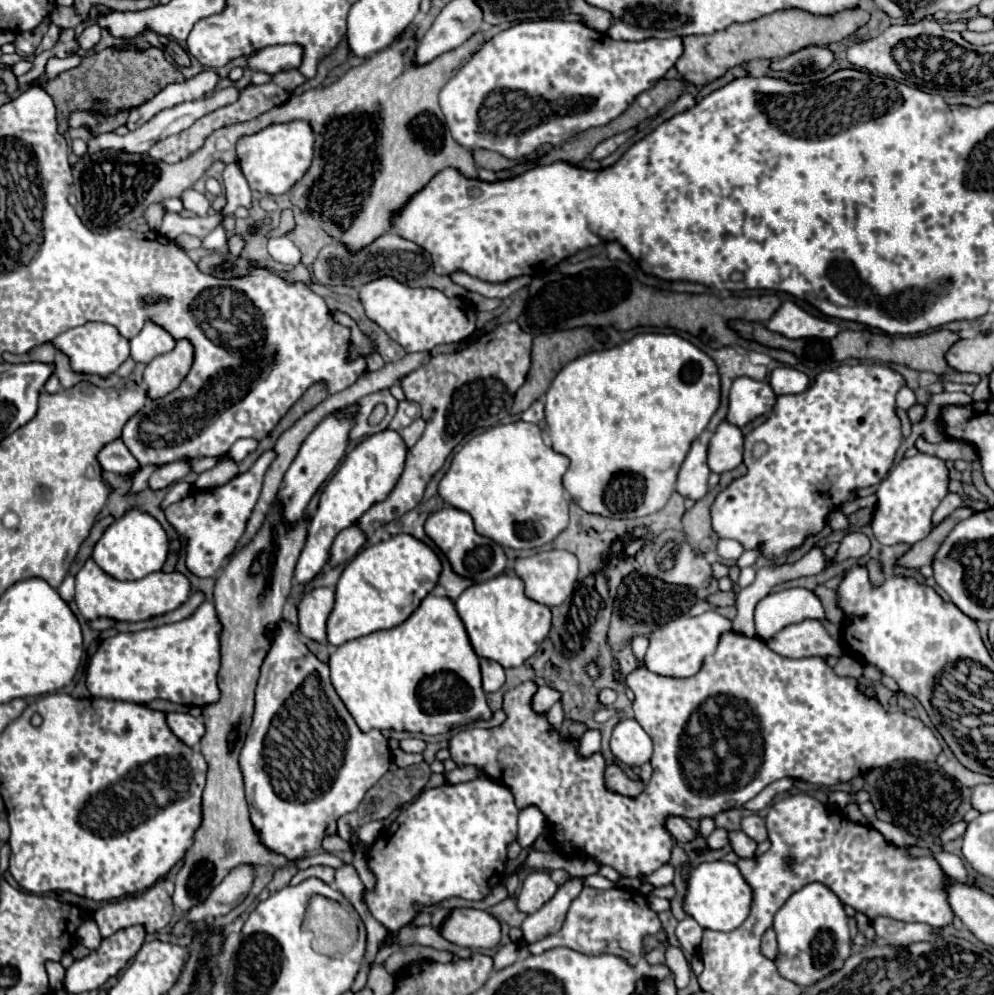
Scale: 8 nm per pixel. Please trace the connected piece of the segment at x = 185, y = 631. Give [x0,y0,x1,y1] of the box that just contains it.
[86,601,220,705]

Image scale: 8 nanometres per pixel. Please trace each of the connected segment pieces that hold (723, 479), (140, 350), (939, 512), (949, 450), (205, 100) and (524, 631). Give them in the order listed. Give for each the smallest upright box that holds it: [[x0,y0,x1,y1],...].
[[682,465,746,555],[130,321,174,363],[932,493,962,527],[916,437,976,461],[88,85,242,153],[456,575,550,667]]

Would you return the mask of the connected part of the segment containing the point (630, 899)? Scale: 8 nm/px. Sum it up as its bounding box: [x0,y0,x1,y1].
[524,887,662,965]

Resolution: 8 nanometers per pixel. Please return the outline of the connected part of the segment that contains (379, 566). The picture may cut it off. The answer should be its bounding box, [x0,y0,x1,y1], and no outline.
[326,535,442,647]

